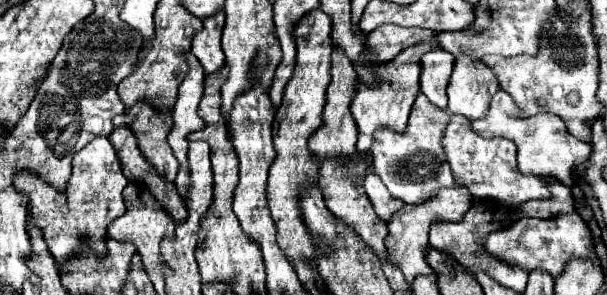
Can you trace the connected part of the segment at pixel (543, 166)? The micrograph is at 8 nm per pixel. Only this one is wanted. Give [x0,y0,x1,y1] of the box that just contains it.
[471,88,591,188]

